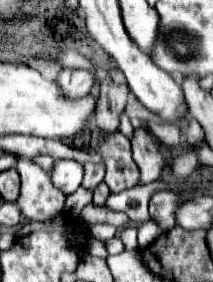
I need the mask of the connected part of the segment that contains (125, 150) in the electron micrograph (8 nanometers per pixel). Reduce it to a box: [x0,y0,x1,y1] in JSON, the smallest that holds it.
[91,130,139,194]

